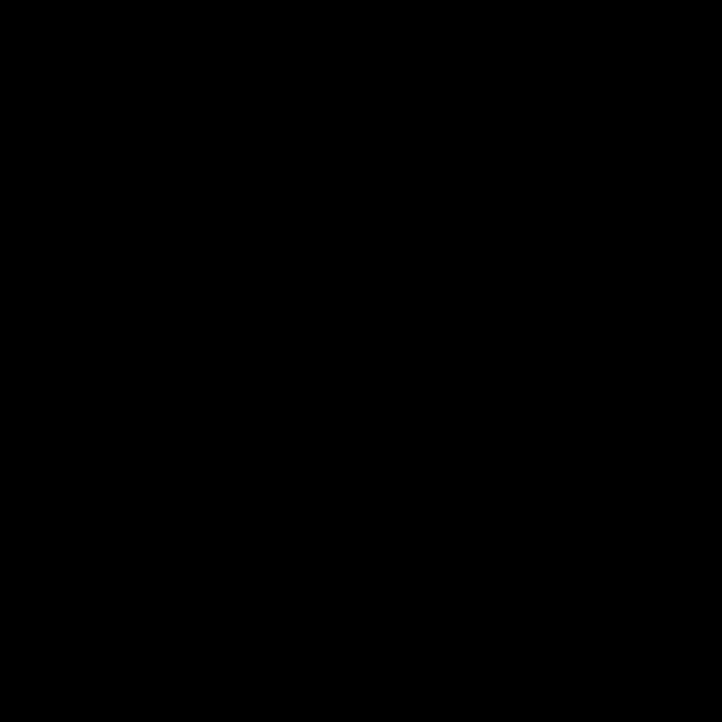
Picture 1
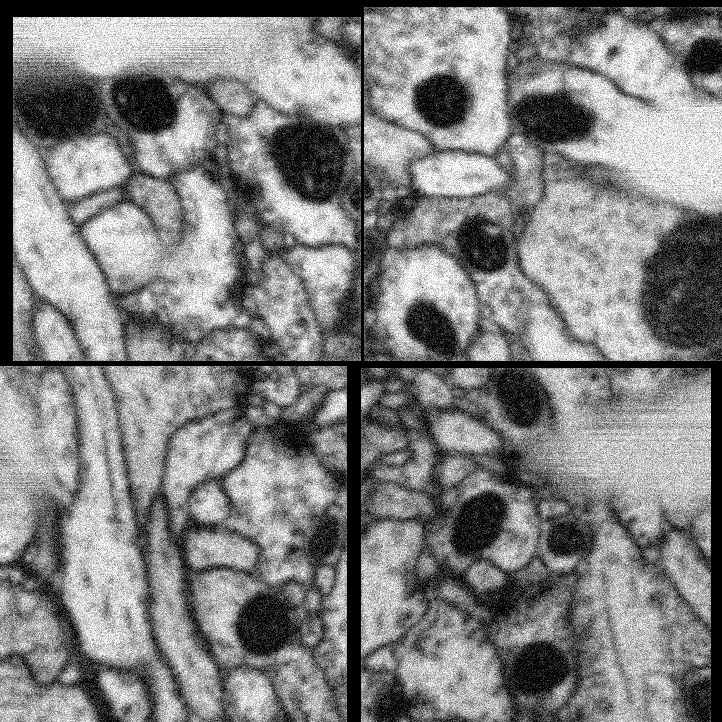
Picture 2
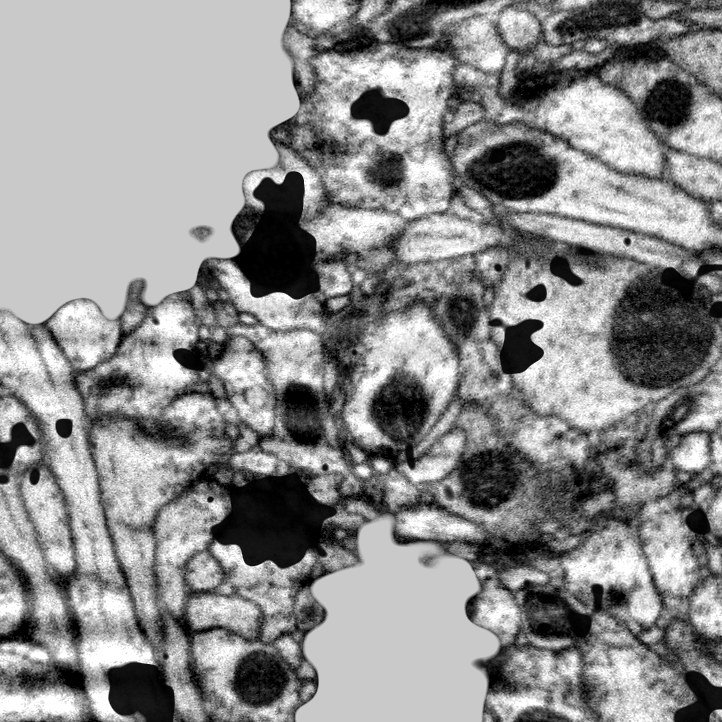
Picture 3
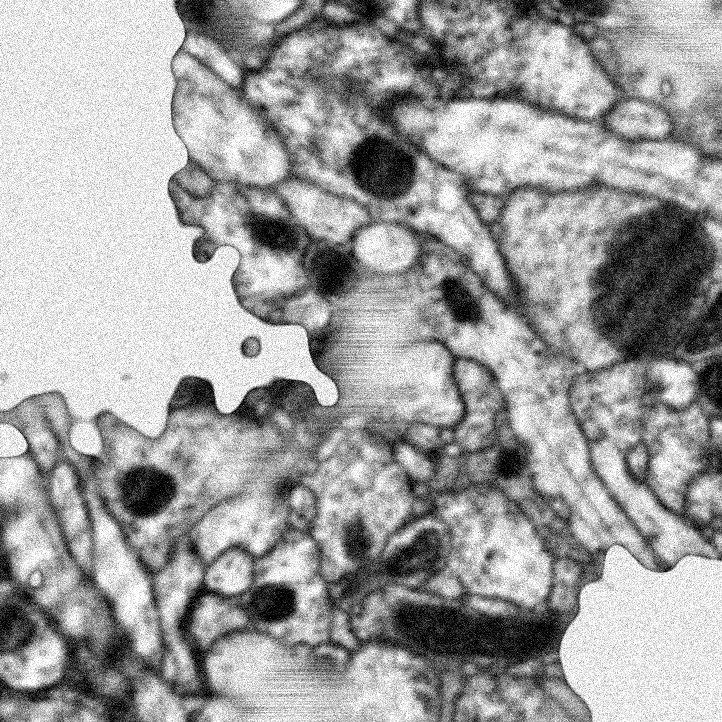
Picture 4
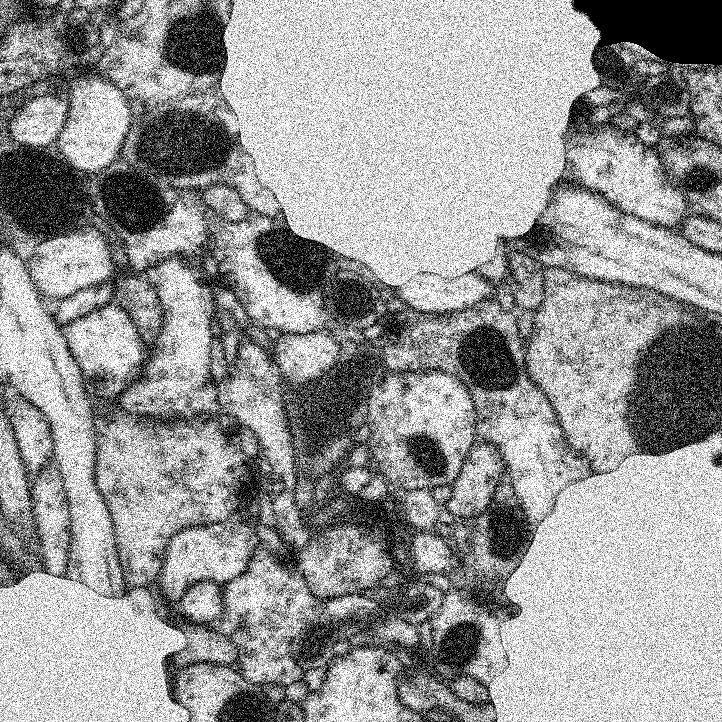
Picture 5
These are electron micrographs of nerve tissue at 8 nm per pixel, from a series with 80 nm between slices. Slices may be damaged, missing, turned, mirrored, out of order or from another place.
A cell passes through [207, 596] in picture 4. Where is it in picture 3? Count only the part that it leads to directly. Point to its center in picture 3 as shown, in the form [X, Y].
[203, 612]

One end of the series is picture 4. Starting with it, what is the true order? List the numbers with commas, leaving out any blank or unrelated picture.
4, 5, 2, 3

